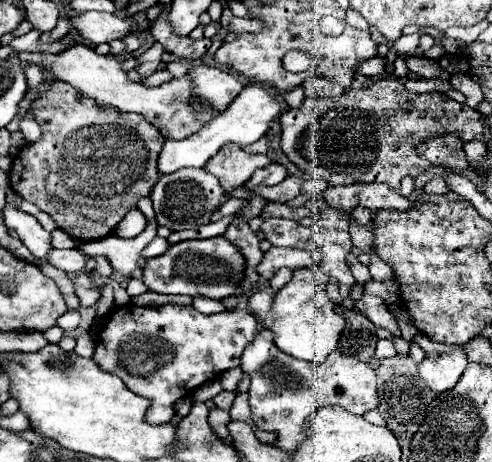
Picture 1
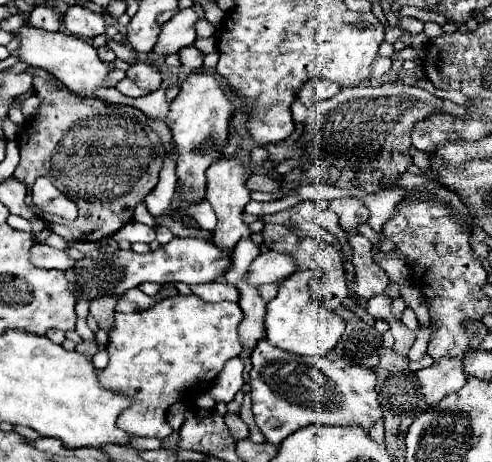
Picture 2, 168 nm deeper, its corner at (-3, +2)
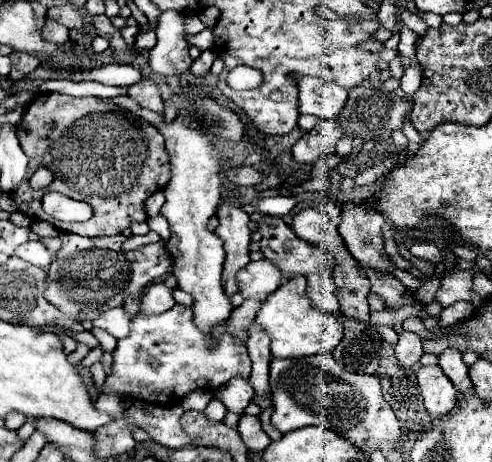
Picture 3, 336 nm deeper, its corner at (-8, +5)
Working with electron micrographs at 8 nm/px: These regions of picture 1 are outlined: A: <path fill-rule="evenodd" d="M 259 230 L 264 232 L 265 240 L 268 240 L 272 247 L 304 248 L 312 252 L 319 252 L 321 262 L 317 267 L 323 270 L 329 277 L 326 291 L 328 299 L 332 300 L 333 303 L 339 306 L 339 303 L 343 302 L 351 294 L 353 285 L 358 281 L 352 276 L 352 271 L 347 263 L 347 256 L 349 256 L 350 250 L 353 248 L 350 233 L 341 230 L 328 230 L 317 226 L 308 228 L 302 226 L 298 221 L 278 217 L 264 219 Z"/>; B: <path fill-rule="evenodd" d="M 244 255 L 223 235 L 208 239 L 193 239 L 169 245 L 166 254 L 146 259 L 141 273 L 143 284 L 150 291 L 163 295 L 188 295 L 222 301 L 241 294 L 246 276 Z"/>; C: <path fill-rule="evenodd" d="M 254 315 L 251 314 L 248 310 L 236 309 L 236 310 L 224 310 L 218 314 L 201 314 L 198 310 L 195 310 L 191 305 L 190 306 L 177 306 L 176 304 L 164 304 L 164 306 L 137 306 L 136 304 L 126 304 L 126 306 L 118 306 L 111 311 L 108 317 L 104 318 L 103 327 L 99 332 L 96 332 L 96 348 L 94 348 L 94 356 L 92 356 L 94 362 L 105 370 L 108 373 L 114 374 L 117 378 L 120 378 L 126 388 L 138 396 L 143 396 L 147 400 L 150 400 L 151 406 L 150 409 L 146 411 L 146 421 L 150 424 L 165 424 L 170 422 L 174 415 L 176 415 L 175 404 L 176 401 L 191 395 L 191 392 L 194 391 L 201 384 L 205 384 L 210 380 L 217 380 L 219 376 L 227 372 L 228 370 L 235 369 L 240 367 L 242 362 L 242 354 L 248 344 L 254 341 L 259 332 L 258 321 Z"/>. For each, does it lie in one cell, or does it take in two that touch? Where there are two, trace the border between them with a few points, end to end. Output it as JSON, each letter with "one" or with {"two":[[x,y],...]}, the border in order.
{"A":"one","B":"one","C":"one"}

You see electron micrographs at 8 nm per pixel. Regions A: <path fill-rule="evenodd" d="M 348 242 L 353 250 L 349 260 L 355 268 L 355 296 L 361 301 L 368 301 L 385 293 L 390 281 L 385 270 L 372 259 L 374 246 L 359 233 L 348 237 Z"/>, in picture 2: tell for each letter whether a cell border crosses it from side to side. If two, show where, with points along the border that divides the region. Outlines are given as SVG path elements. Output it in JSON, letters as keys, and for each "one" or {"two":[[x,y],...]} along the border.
{"A":"one"}

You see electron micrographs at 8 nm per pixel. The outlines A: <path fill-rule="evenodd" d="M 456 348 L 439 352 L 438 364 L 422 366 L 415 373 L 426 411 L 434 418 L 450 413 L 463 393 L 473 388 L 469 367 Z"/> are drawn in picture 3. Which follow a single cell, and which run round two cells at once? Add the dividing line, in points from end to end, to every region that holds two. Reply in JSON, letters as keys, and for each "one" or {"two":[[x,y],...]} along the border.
{"A":{"two":[[437,365],[456,387],[457,399]]}}

